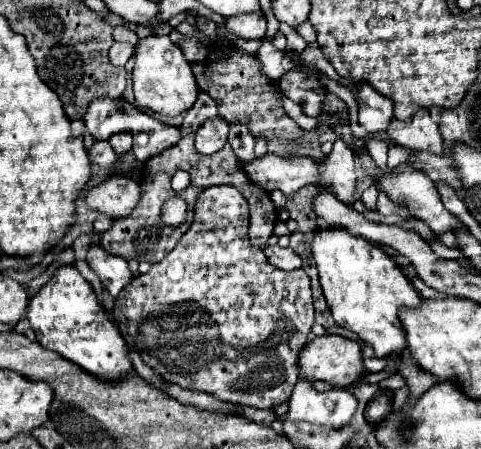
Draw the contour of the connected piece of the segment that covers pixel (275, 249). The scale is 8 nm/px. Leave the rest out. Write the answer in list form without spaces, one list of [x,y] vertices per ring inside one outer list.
[[[277,244],[275,246],[265,246],[263,248],[269,262],[285,272],[291,272],[291,270],[297,270],[301,268],[301,258],[291,250],[291,248],[279,248]]]

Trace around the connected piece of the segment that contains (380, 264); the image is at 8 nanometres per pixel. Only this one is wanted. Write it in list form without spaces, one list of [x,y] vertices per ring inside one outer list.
[[[319,228],[313,232],[311,250],[333,320],[371,344],[377,356],[403,352],[407,344],[397,314],[403,306],[419,306],[421,298],[383,248],[361,236],[353,236],[345,228]]]

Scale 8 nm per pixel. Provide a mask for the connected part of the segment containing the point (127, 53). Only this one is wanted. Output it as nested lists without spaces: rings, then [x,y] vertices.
[[[113,42],[113,46],[109,48],[109,60],[113,66],[125,66],[131,56],[133,56],[133,44]]]

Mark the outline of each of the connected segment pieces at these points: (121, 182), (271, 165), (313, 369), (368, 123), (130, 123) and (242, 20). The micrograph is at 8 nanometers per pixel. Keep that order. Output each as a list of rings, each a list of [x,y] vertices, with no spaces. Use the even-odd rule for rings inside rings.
[[[111,174],[107,180],[85,192],[85,202],[97,212],[105,212],[111,218],[121,218],[131,214],[133,204],[139,202],[139,192],[137,180],[125,174]]]
[[[267,154],[263,158],[255,158],[249,164],[243,164],[245,172],[253,182],[257,182],[263,190],[281,190],[283,194],[293,194],[305,184],[319,182],[319,162],[311,156],[295,156],[281,158],[275,154]]]
[[[325,334],[309,340],[309,346],[301,350],[301,376],[309,378],[311,382],[323,380],[323,382],[329,382],[331,386],[353,388],[357,382],[361,382],[363,372],[365,372],[363,352],[355,340],[347,340],[335,334]]]
[[[353,82],[351,92],[357,102],[359,124],[367,132],[383,132],[393,118],[393,102],[373,90],[367,82]]]
[[[97,98],[89,104],[85,126],[95,140],[107,140],[117,132],[129,130],[133,136],[149,132],[149,116],[123,98]]]
[[[241,14],[235,18],[227,18],[227,30],[237,38],[245,40],[261,40],[267,30],[267,22],[257,14]]]

